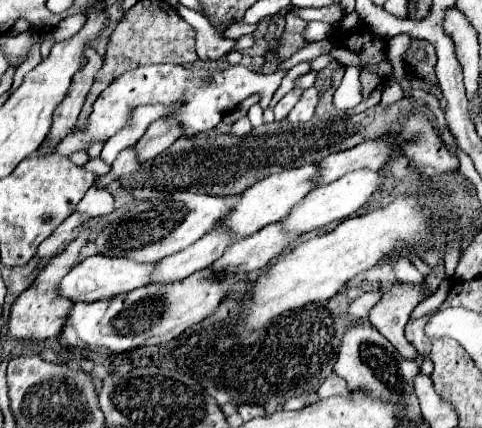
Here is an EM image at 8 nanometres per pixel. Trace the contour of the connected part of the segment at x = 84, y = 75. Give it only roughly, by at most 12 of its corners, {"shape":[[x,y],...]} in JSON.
{"shape":[[94,49],[54,111],[48,133],[58,143],[76,125],[104,59]]}

